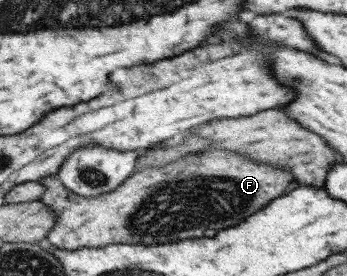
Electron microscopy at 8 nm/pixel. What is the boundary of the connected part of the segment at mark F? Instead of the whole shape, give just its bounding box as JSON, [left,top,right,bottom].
[37,148,293,251]

